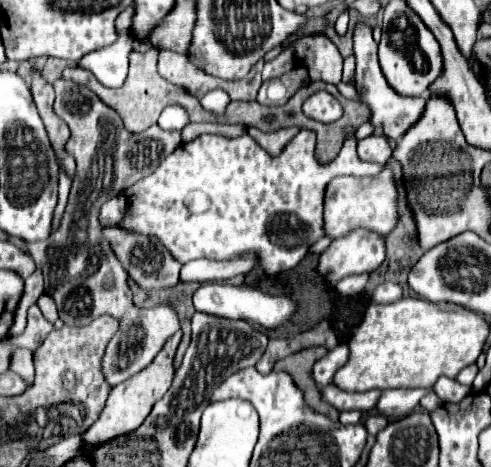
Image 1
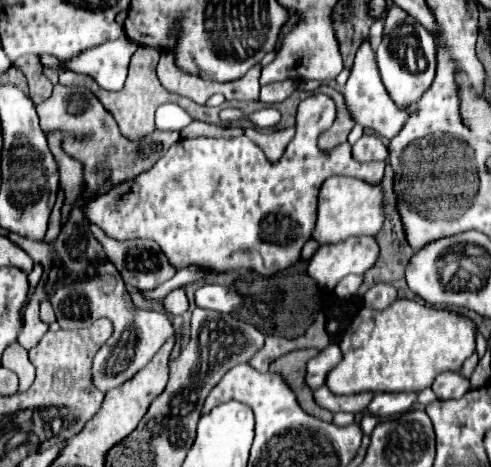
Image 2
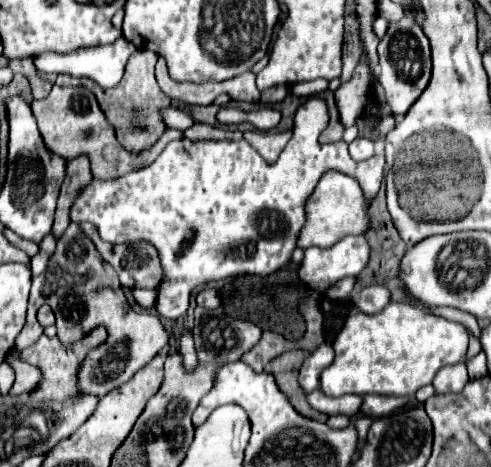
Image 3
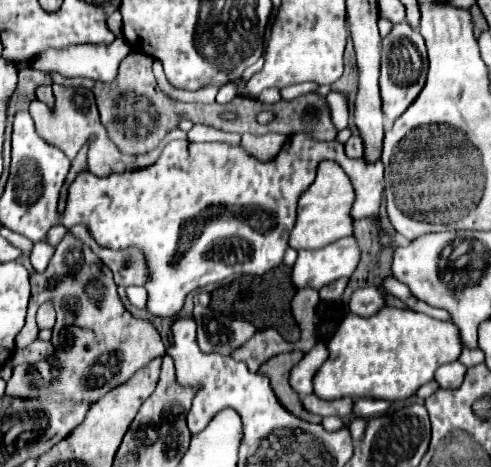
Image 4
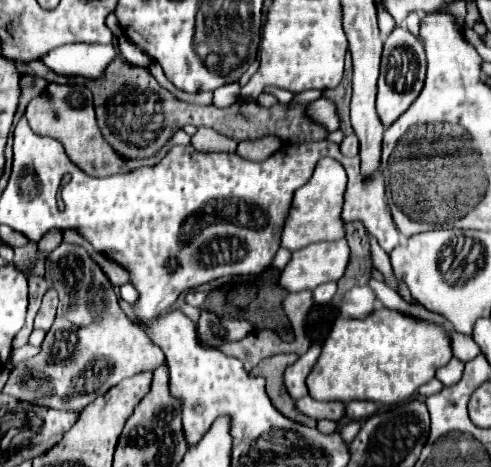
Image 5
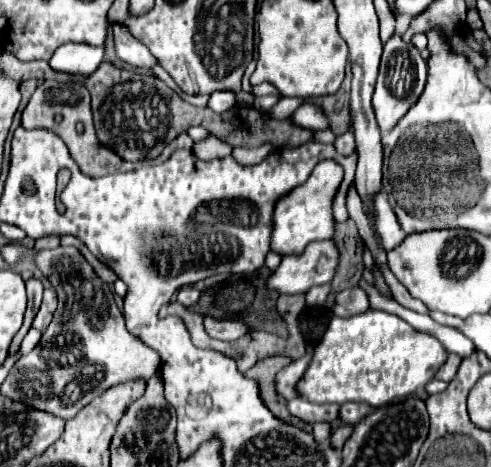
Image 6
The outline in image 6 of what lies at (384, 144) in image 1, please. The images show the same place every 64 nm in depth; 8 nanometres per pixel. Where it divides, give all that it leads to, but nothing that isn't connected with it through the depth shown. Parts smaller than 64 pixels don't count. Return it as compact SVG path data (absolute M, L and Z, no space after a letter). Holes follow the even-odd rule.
M348 130L348 132L340 134L340 136L336 136L334 148L336 148L338 154L346 154L346 156L352 154L354 152L354 134Z

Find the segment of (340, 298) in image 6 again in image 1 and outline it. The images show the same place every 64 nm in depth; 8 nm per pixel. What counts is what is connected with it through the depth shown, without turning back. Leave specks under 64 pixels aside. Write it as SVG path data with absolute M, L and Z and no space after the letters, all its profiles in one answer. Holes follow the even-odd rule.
M384 282L370 294L370 300L374 304L390 304L390 302L396 302L400 298L402 298L402 288L394 282Z

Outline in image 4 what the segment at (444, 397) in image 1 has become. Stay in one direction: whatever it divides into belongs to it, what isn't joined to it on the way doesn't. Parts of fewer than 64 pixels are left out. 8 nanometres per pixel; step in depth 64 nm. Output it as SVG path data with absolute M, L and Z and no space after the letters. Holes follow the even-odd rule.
M456 360L452 364L440 366L440 370L436 372L436 382L440 384L440 388L458 388L464 380L464 372L466 372L466 366Z

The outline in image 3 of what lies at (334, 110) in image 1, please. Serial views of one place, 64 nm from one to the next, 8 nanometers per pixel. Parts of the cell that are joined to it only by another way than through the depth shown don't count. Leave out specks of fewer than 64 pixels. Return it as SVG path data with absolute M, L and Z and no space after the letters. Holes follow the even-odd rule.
M308 98L296 112L294 118L294 136L278 156L274 164L266 164L260 154L248 146L246 140L238 142L192 142L192 140L174 140L158 156L158 164L150 164L132 170L124 176L112 180L92 178L86 188L80 190L78 198L70 208L72 222L86 220L96 226L100 238L110 244L132 244L148 242L158 250L160 266L164 270L162 282L156 286L156 310L162 317L173 319L182 316L189 307L190 292L208 282L237 278L243 275L268 276L282 268L292 250L296 248L296 236L304 224L304 200L320 180L326 170L340 170L358 180L362 192L366 194L366 204L370 206L380 190L385 170L384 140L375 141L375 155L362 162L356 162L348 156L346 142L320 144L318 134L328 124L326 102L320 98Z

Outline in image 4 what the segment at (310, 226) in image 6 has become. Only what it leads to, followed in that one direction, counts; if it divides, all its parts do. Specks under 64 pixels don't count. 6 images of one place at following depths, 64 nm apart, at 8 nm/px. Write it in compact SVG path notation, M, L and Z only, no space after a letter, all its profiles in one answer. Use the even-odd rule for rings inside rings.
M322 160L318 164L316 180L300 194L298 198L298 216L296 224L290 230L288 246L294 250L300 248L324 248L344 236L352 234L352 218L350 206L354 200L354 190L346 172L332 160Z

